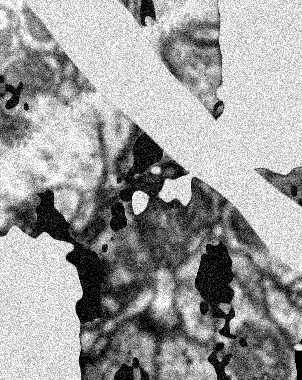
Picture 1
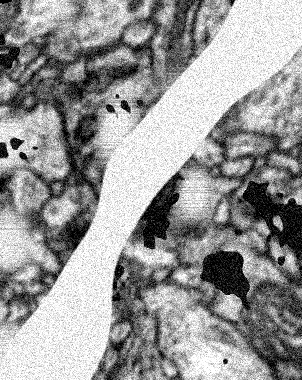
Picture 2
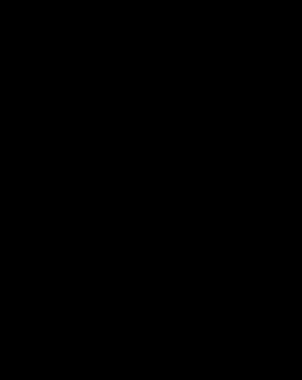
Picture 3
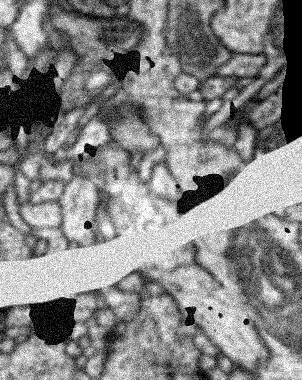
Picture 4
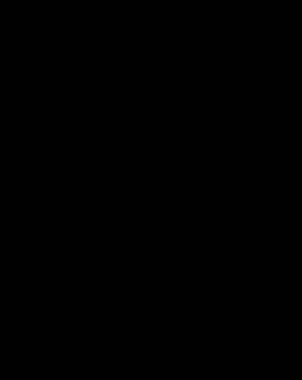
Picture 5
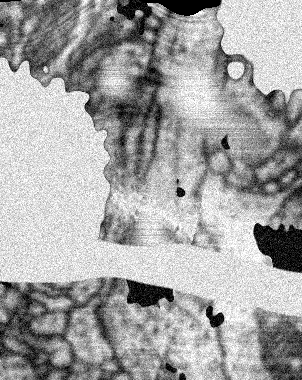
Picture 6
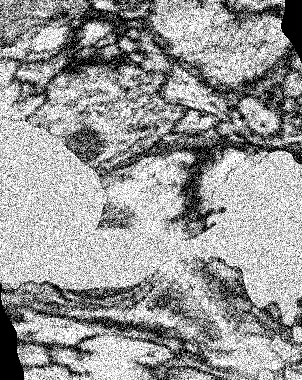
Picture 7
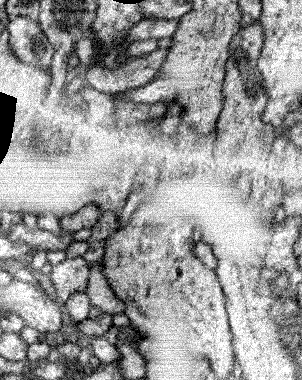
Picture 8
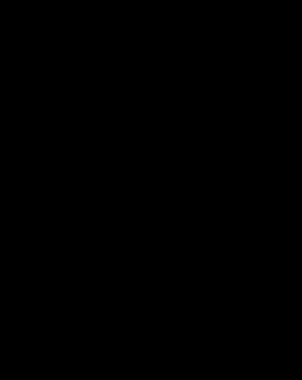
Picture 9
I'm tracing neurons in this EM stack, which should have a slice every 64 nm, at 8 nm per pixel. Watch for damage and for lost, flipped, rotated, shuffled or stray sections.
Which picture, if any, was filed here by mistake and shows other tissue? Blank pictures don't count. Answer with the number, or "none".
7

